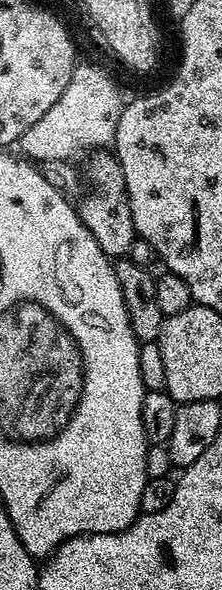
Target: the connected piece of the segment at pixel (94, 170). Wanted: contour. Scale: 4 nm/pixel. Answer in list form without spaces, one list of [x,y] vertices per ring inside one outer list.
[[[95,149],[90,156],[86,162],[86,174],[84,170],[85,181],[86,178],[90,181],[90,191],[83,196],[82,203],[77,203],[78,219],[84,224],[84,228],[88,228],[88,232],[92,232],[102,251],[111,259],[117,260],[129,255],[130,246],[136,239],[130,201],[124,184],[124,172],[122,165],[118,163],[117,153],[109,149]]]

